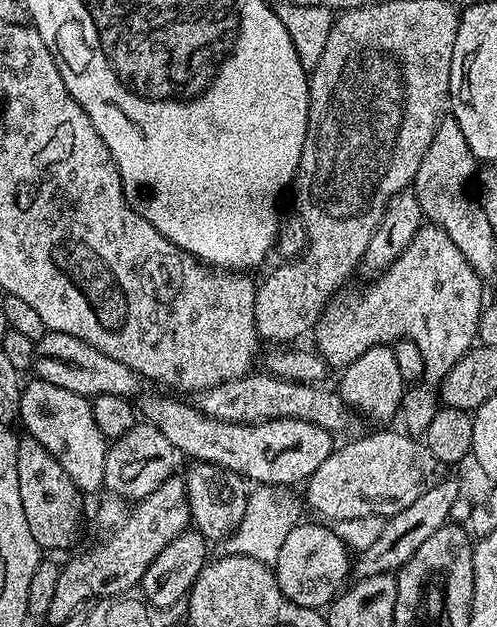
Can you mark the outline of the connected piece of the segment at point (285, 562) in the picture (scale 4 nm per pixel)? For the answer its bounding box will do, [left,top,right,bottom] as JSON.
[276,523,352,610]

